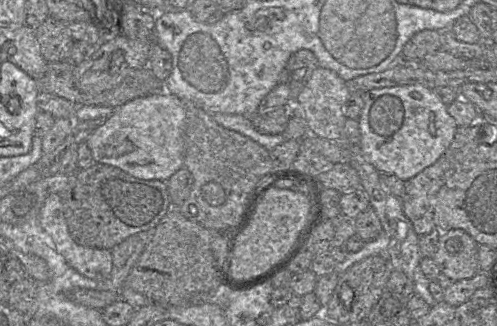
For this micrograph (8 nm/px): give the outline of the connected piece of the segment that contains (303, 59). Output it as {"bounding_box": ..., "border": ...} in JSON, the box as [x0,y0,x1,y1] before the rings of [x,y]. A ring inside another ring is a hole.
{"bounding_box":[278,49,318,103],"border":[[[301,49],[290,56],[280,73],[278,84],[289,88],[292,103],[303,91],[318,67],[316,56],[307,49]]]}

